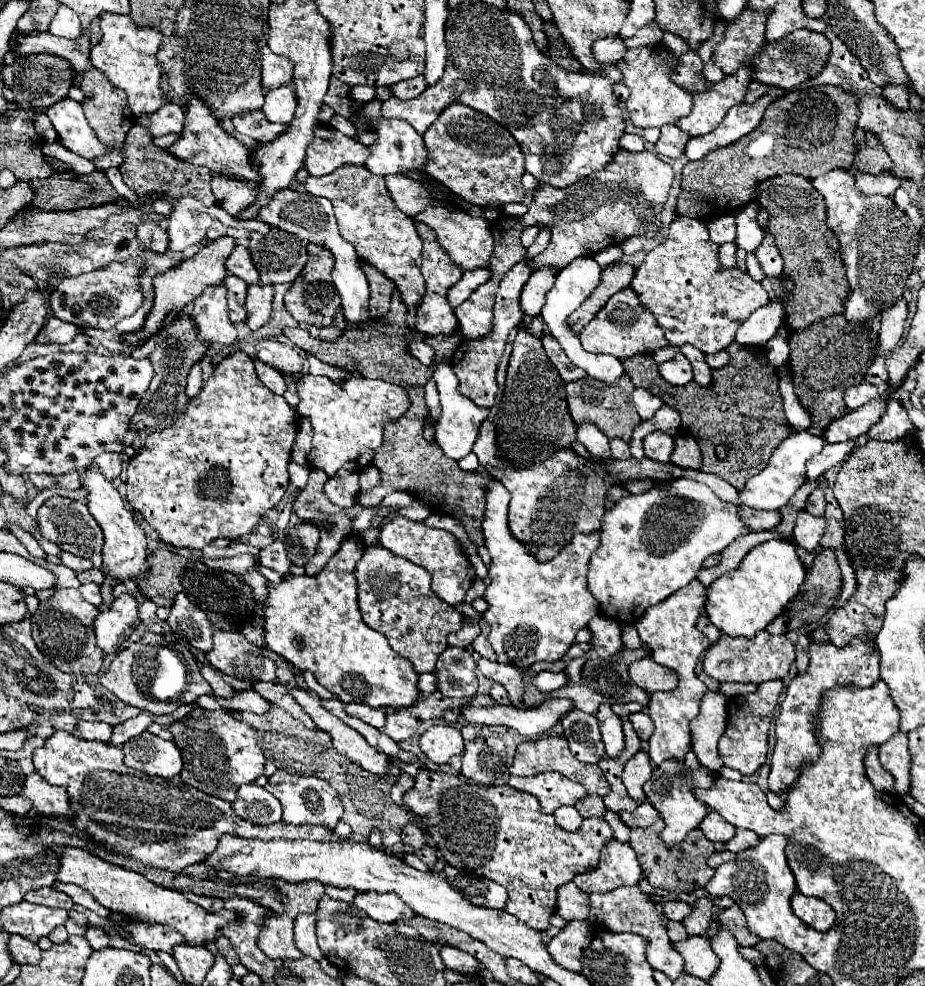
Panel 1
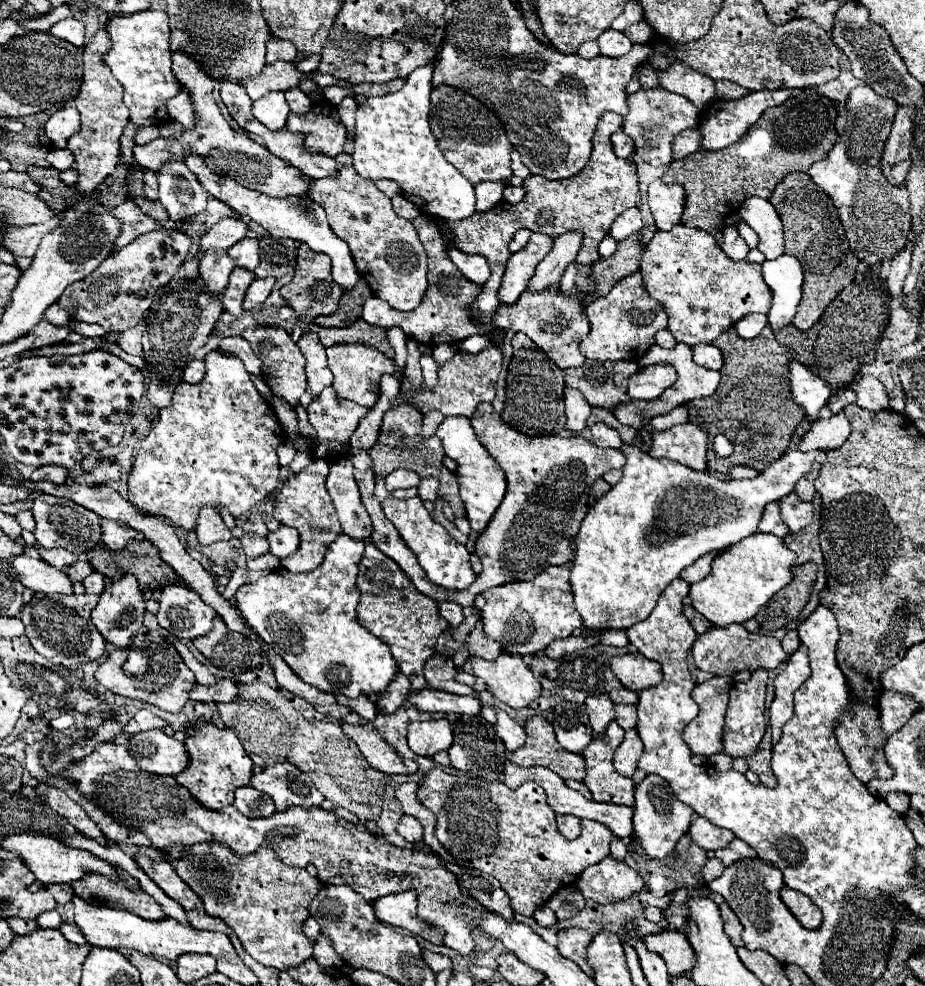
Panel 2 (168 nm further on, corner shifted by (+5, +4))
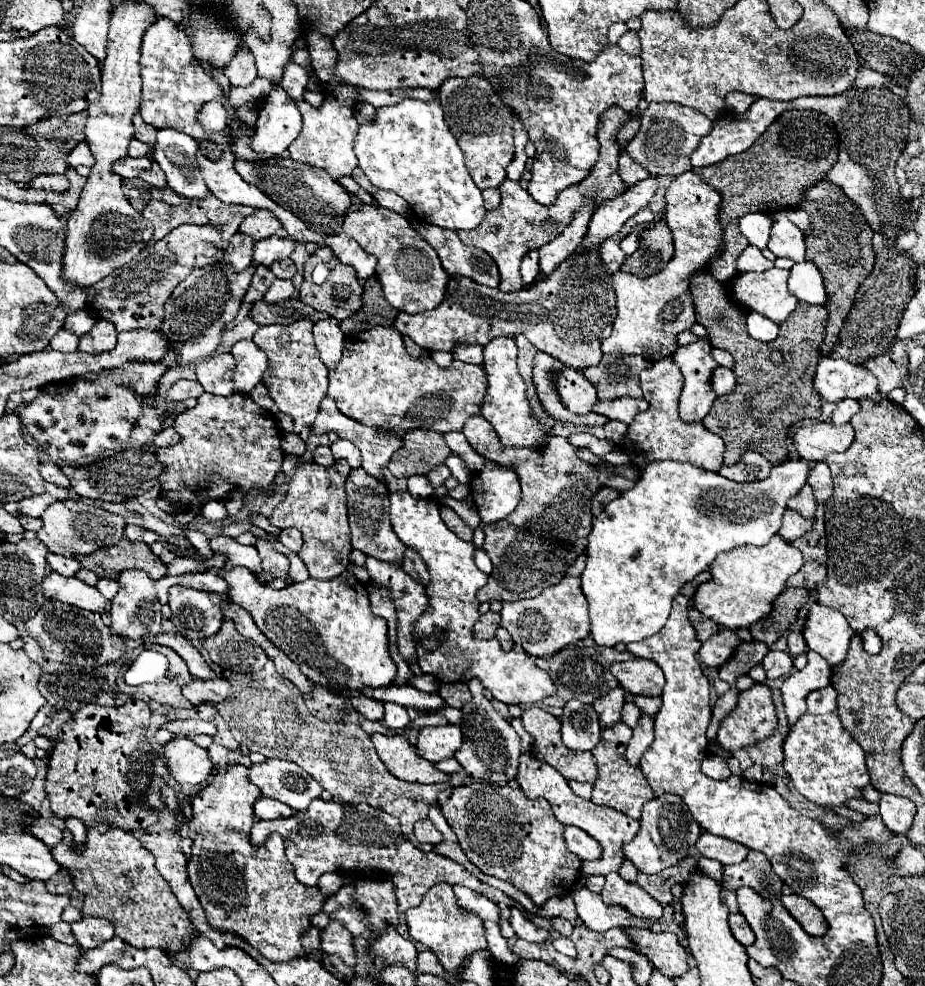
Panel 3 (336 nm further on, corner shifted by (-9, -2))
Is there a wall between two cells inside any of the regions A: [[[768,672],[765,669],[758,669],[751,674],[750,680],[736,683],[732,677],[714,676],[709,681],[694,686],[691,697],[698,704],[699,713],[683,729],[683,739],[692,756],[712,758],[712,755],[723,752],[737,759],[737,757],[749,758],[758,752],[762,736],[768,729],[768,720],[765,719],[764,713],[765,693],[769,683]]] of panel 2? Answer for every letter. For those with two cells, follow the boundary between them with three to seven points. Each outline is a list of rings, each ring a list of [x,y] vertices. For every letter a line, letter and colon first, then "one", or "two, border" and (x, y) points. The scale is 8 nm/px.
A: two, border (735, 683), (728, 692), (728, 702), (724, 713), (722, 729), (723, 751)

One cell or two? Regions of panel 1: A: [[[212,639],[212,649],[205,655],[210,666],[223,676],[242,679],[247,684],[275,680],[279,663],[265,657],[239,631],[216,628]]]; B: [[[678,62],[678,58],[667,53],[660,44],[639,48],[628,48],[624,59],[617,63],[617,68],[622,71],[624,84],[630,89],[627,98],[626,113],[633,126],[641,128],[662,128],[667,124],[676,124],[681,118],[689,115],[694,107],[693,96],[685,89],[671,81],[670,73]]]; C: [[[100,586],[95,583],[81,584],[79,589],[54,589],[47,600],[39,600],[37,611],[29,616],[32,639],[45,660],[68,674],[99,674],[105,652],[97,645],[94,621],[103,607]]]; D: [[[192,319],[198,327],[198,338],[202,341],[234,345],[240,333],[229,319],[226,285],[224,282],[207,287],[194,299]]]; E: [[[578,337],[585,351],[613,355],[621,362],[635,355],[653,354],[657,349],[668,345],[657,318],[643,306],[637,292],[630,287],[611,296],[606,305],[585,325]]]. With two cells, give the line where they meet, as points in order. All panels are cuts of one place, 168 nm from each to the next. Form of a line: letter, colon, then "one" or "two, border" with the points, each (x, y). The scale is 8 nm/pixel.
A: one
B: one
C: two, border (79, 589), (80, 594), (86, 600), (100, 608)
D: one
E: one

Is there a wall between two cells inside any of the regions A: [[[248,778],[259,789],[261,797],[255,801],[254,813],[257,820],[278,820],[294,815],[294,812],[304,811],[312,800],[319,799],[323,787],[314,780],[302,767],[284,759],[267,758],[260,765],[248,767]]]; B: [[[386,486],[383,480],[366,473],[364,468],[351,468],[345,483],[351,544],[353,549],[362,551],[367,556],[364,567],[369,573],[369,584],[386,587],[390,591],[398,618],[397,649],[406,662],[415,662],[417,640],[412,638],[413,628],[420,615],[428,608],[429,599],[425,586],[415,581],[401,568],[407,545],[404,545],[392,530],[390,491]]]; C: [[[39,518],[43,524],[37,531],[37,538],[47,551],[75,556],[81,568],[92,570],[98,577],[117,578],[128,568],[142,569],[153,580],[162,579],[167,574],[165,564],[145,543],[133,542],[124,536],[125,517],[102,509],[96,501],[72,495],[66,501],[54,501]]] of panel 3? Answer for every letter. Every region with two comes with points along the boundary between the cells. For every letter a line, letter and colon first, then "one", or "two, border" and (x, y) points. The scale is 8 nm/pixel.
A: two, border (261, 797), (280, 800), (294, 811)
B: two, border (367, 557), (385, 560), (400, 568)
C: two, border (123, 535), (114, 544), (87, 554), (75, 556)

